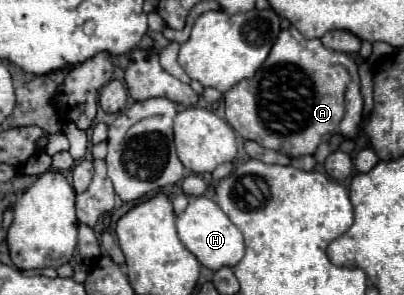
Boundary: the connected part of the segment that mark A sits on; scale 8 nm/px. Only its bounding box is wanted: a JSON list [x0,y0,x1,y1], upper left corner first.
[225,26,363,158]

